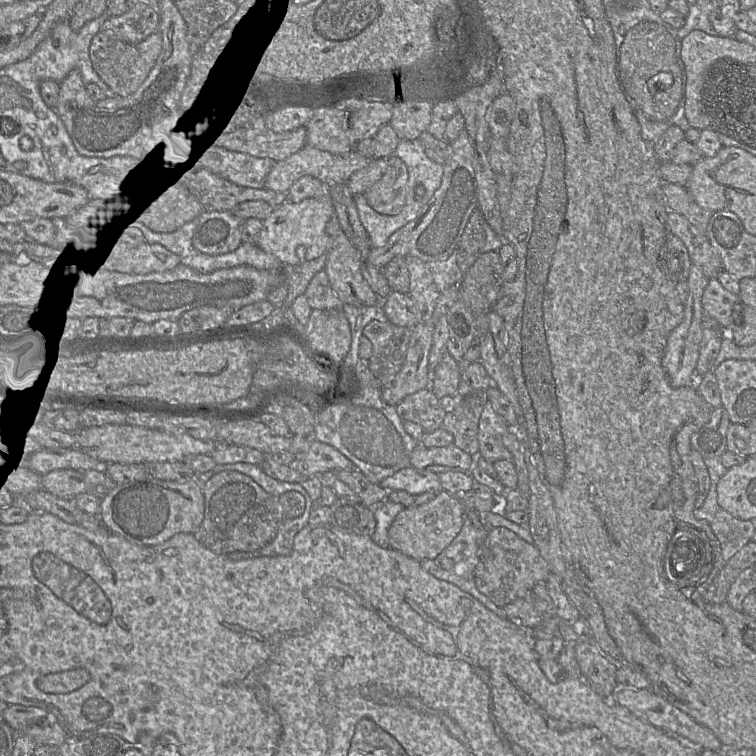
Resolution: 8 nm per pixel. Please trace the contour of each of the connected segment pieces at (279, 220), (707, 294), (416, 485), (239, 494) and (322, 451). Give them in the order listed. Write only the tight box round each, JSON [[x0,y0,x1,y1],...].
[[256,188,334,267],[702,279,741,330],[380,466,442,495],[194,470,304,554],[295,439,355,477]]

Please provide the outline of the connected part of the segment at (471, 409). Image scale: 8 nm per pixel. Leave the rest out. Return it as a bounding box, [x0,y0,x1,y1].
[443,393,487,457]

